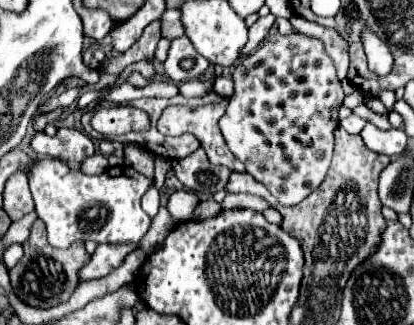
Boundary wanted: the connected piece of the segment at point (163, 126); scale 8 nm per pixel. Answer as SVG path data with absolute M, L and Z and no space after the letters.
M221 100L219 104L197 106L195 110L191 110L189 106L167 106L167 108L163 110L159 122L157 122L157 130L159 130L161 134L165 134L165 136L181 136L183 132L191 132L191 134L199 140L199 144L205 148L205 152L207 152L207 156L209 156L209 160L211 160L213 164L223 164L223 166L227 166L227 168L231 168L231 170L235 170L235 172L245 172L243 164L239 164L239 160L235 160L235 156L233 156L231 150L227 148L227 144L225 144L225 140L223 140L223 136L221 136L221 130L219 130L219 126L217 126L219 118L225 114L227 104L229 104L229 100Z

